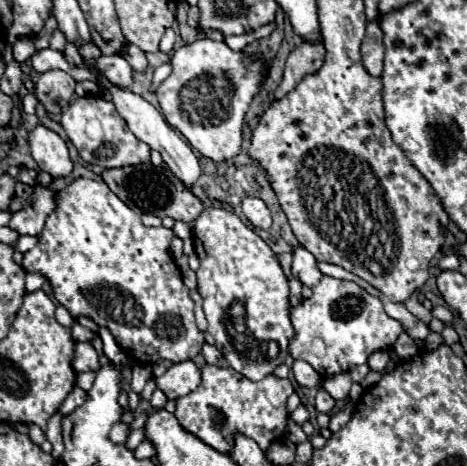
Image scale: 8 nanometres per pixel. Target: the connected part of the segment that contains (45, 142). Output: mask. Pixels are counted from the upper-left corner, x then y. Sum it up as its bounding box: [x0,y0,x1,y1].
[30,125,72,179]

